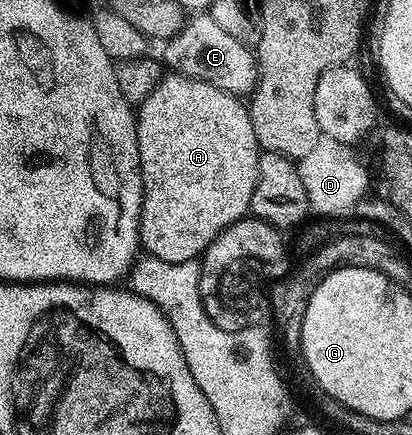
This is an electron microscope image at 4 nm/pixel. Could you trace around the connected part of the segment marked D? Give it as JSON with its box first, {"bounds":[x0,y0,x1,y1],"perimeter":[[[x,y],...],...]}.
{"bounds":[297,137,369,218],"perimeter":[[[322,137],[320,142],[307,152],[297,163],[299,180],[303,184],[303,192],[307,194],[310,211],[315,215],[326,214],[329,218],[341,218],[344,214],[352,215],[357,203],[366,197],[369,186],[369,174],[365,166],[352,154],[350,147],[334,138]]]}

